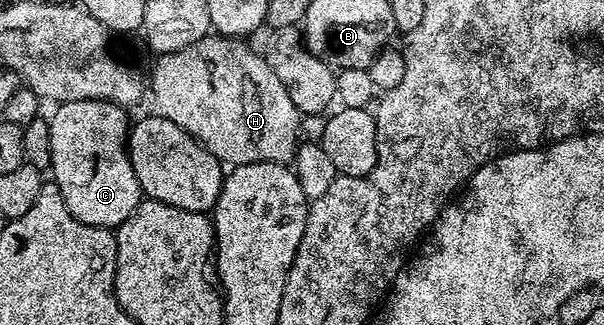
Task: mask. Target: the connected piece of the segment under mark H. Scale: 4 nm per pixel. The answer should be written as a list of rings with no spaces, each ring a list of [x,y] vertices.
[[[209,36],[198,40],[194,44],[190,44],[181,50],[175,50],[169,54],[161,54],[155,60],[156,67],[152,70],[152,82],[150,78],[150,98],[156,101],[155,109],[166,120],[174,120],[174,124],[178,124],[178,128],[182,128],[190,136],[194,136],[209,150],[215,158],[220,159],[221,163],[227,164],[229,167],[241,166],[242,164],[258,164],[259,162],[283,162],[291,163],[296,156],[296,148],[298,145],[298,137],[296,133],[300,130],[300,121],[302,115],[296,109],[294,100],[290,100],[290,95],[286,93],[286,88],[282,84],[282,80],[278,80],[278,76],[274,76],[274,68],[270,68],[267,57],[263,53],[255,54],[248,47],[247,41],[239,38],[226,38],[223,36]]]

